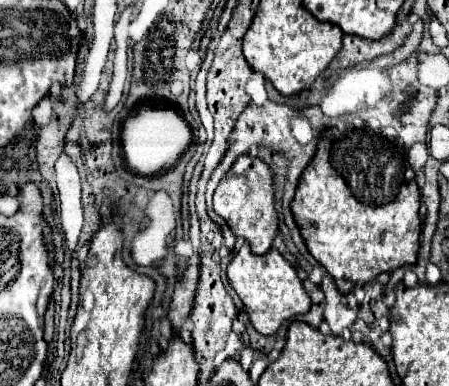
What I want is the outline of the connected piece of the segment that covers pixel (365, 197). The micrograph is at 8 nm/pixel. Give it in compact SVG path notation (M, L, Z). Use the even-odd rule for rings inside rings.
M347 125L343 129L325 127L319 135L317 151L311 163L299 177L299 185L291 203L293 219L309 253L335 279L341 293L349 293L355 285L363 285L379 273L391 273L403 265L413 265L419 251L421 217L419 217L419 187L413 169L405 163L403 149L381 135L367 129ZM335 165L349 165L349 185Z

